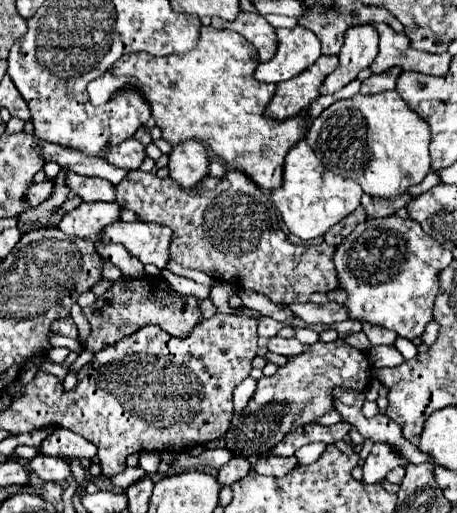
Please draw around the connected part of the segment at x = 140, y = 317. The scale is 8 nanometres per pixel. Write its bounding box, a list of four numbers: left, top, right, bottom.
[83,276,201,352]

